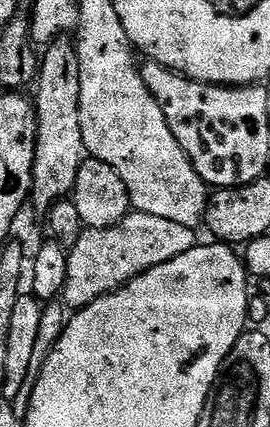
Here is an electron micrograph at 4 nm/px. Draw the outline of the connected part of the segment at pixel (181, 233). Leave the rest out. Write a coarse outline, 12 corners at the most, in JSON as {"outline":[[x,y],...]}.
{"outline":[[130,212],[68,250],[70,310],[183,255],[197,229]]}

